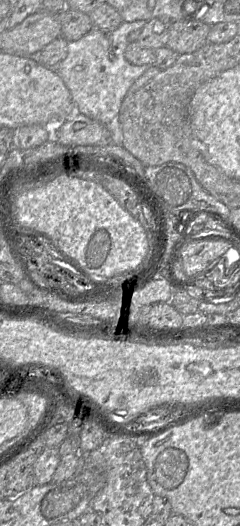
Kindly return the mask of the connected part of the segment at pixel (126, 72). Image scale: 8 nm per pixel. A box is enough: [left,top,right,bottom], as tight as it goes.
[55,21,151,127]

